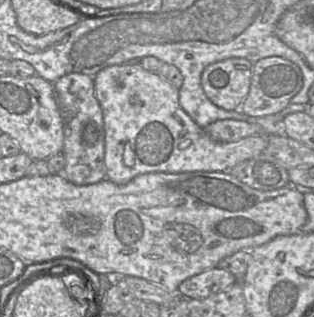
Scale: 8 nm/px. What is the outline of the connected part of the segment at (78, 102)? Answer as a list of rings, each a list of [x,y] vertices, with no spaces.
[[[70,73],[53,83],[64,129],[64,178],[75,185],[90,185],[106,179],[103,112],[95,96],[94,77]]]

